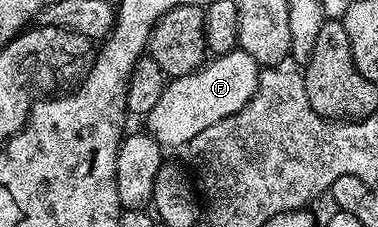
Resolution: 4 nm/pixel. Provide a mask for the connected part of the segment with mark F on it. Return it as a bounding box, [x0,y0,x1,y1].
[146,49,262,148]

